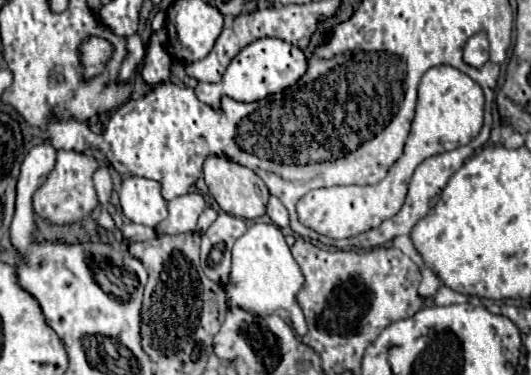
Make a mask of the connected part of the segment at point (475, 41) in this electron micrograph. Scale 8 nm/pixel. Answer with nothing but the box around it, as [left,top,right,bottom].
[463,33,489,69]

